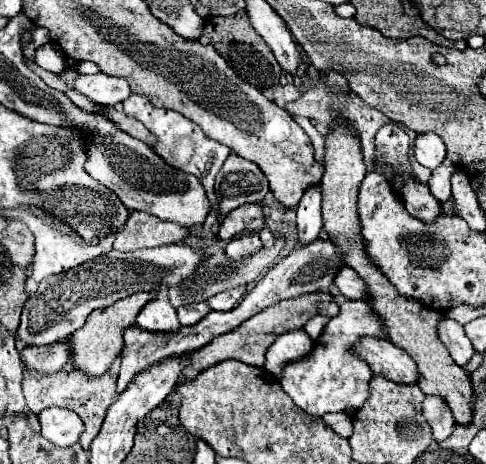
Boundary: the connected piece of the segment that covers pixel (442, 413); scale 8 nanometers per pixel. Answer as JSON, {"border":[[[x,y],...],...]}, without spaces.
{"border":[[[428,395],[424,399],[424,417],[430,423],[430,427],[434,431],[434,439],[438,443],[446,441],[452,435],[456,421],[454,421],[454,415],[452,415],[450,407],[440,397],[430,397]]]}

